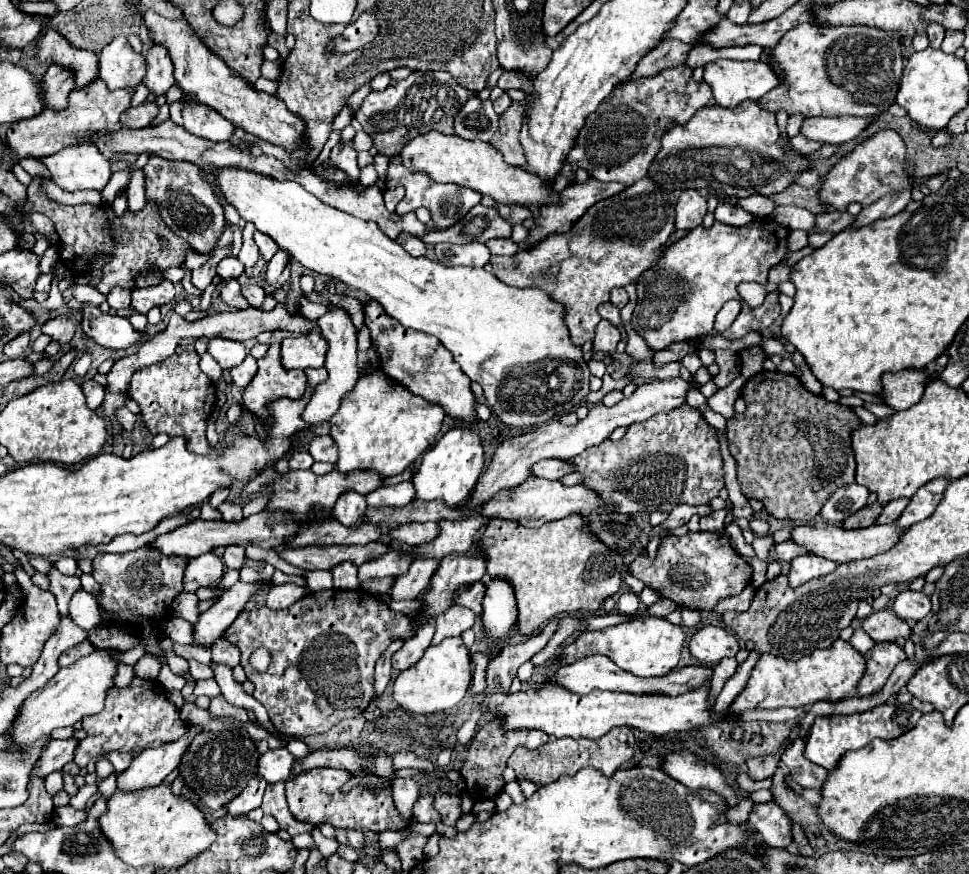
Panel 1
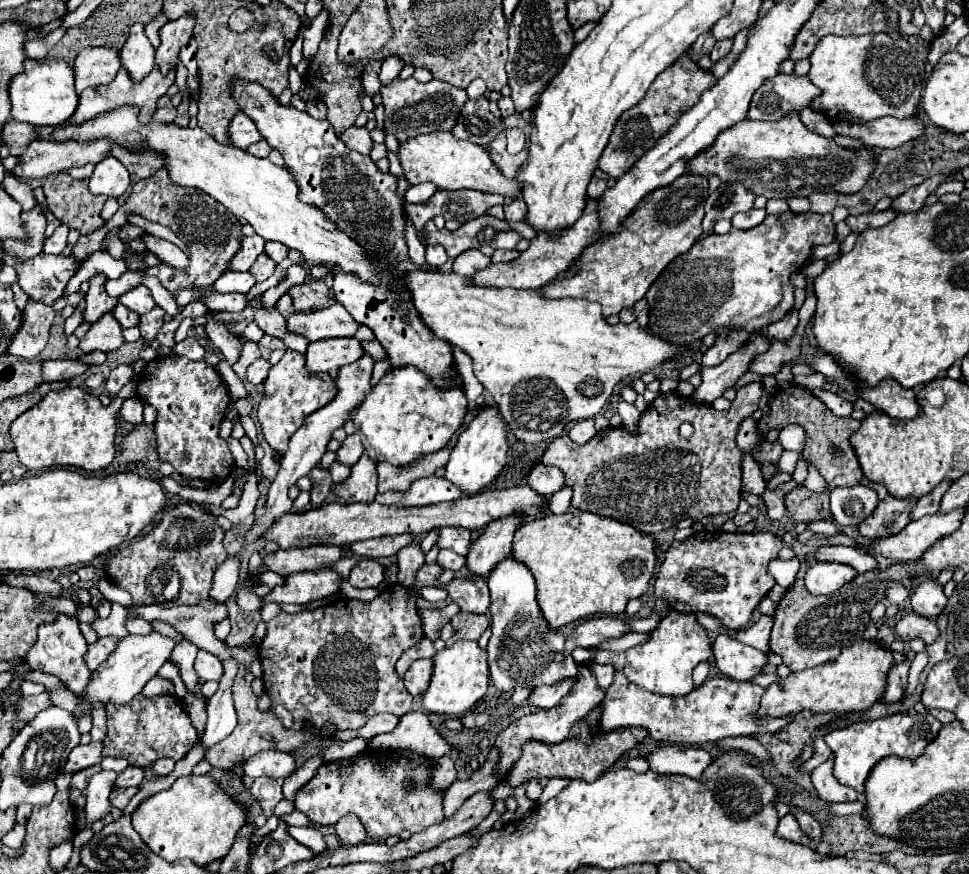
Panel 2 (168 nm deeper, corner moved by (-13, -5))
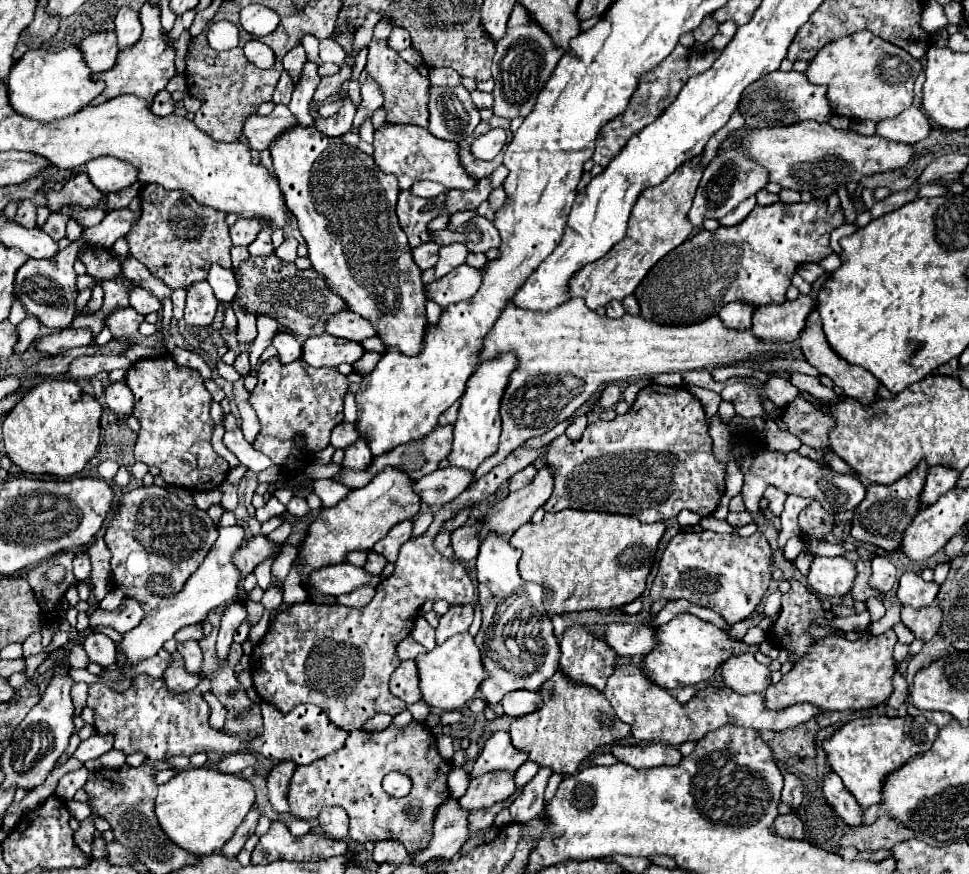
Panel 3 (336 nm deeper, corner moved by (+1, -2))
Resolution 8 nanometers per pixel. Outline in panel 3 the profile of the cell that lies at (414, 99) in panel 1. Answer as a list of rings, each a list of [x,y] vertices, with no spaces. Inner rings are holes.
[[[373,38],[369,44],[369,56],[367,56],[367,74],[381,86],[383,96],[385,96],[385,110],[387,110],[387,120],[391,124],[417,124],[427,128],[429,122],[429,110],[427,110],[427,100],[429,100],[429,78],[421,76],[417,68],[409,66],[399,52],[391,50],[389,40],[377,40]]]

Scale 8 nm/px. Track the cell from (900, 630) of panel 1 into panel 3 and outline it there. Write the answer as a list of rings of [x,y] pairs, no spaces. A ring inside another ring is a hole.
[[[931,604],[931,606],[925,606],[925,608],[911,608],[911,606],[903,606],[901,610],[901,622],[911,628],[915,632],[917,638],[921,640],[931,640],[937,632],[939,632],[939,626],[941,626],[941,608],[937,604]]]

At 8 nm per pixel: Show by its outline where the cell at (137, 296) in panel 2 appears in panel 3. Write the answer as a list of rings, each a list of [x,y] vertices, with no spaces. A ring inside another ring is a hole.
[[[131,288],[129,302],[131,302],[131,308],[135,308],[139,314],[151,314],[161,310],[159,298],[145,288]]]

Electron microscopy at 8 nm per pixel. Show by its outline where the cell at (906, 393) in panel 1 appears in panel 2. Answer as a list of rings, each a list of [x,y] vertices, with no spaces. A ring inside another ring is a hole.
[[[887,379],[877,387],[861,385],[861,395],[889,417],[915,419],[917,415],[921,415],[921,405],[915,399],[915,391],[901,387],[895,379]]]

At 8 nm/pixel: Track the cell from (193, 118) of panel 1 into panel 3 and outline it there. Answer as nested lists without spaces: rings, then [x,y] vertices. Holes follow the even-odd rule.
[[[277,104],[275,110],[269,116],[253,114],[245,122],[245,136],[253,150],[261,152],[269,148],[281,134],[285,134],[289,128],[298,125],[299,122],[284,104]]]

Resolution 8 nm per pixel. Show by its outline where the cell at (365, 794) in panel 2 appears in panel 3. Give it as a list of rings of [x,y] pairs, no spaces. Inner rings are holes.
[[[413,720],[405,728],[389,726],[381,732],[367,732],[367,730],[353,730],[345,742],[345,746],[321,760],[315,760],[307,766],[297,766],[293,778],[291,778],[291,790],[289,790],[289,806],[291,814],[303,820],[317,818],[321,808],[339,804],[349,814],[349,838],[365,844],[365,842],[377,842],[377,840],[399,840],[409,854],[421,852],[427,848],[431,834],[433,834],[433,822],[437,808],[449,798],[447,788],[447,774],[451,770],[451,762],[441,758],[437,752],[437,738],[431,734],[431,728],[425,722]],[[389,772],[401,772],[409,776],[413,788],[405,798],[391,798],[381,786],[381,780]]]

